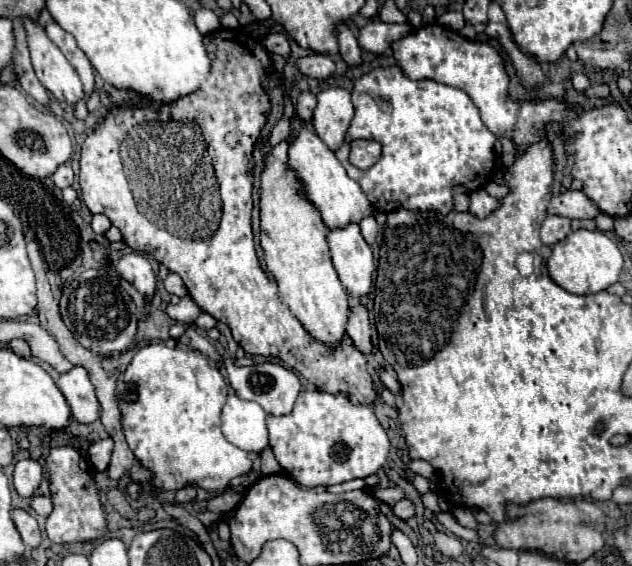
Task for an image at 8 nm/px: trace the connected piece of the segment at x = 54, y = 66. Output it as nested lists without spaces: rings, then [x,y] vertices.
[[[24,16],[22,18],[28,38],[28,50],[32,56],[34,72],[40,80],[40,84],[60,102],[66,102],[74,106],[82,96],[82,82],[72,68],[72,64],[66,60],[66,56],[60,52],[60,48],[46,36],[40,22]]]

